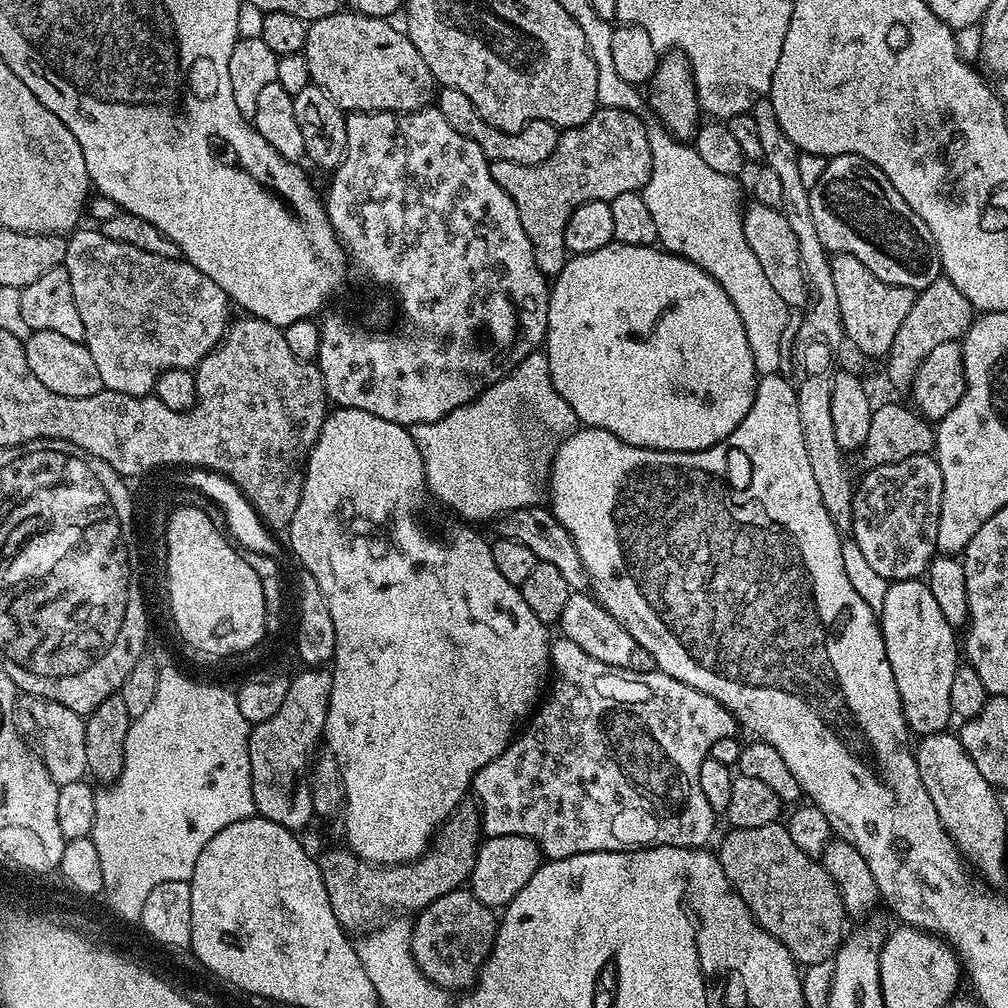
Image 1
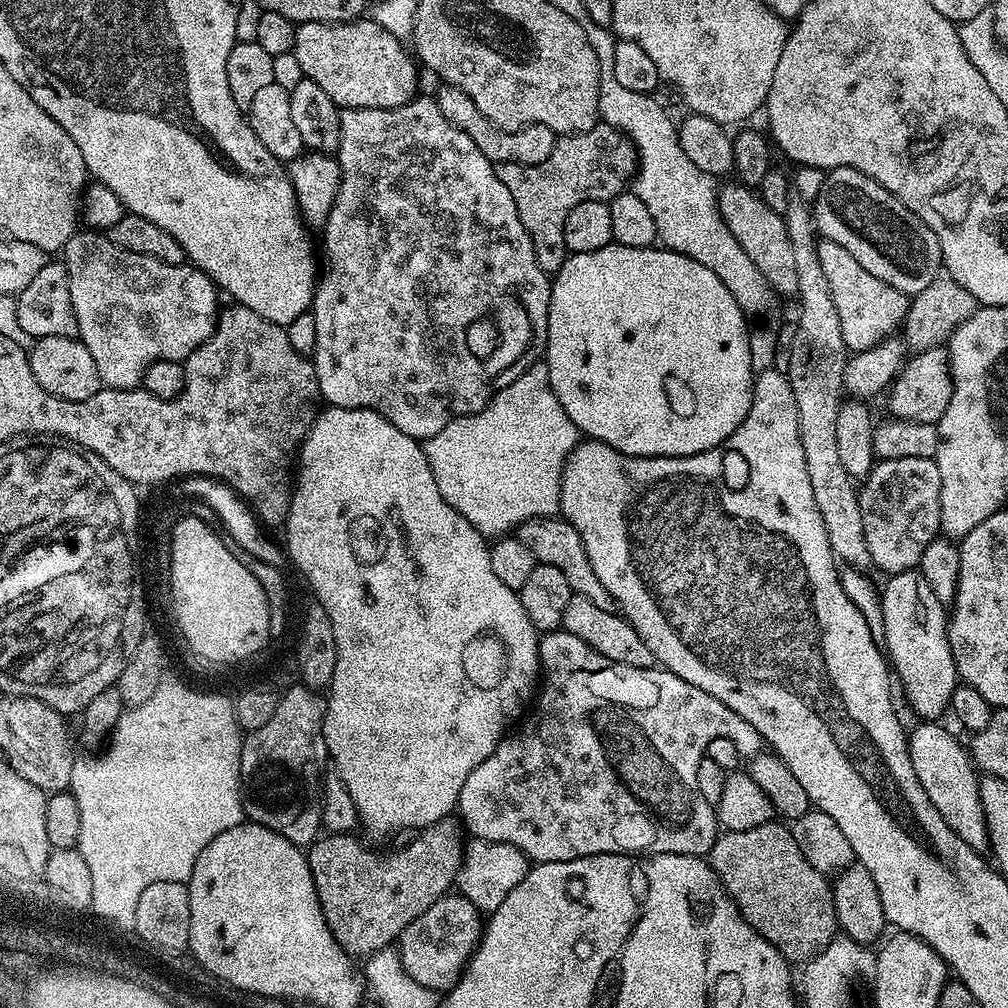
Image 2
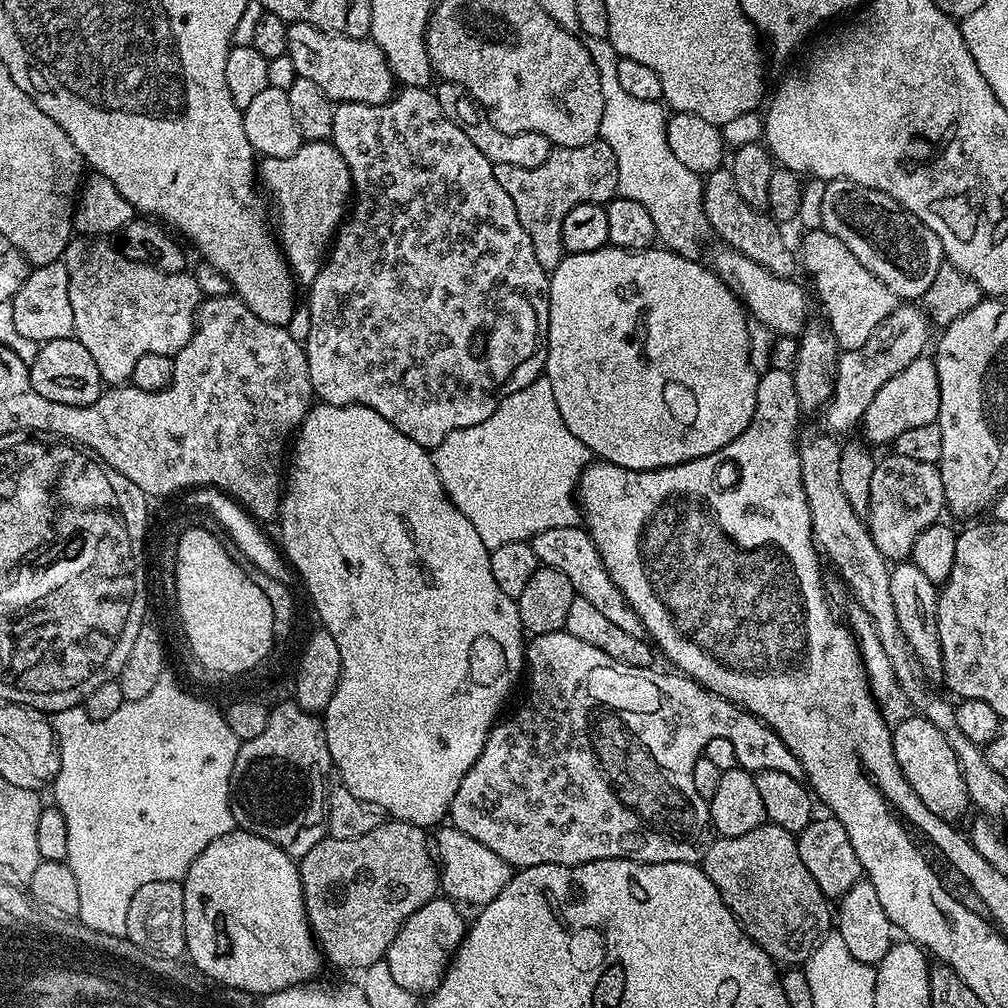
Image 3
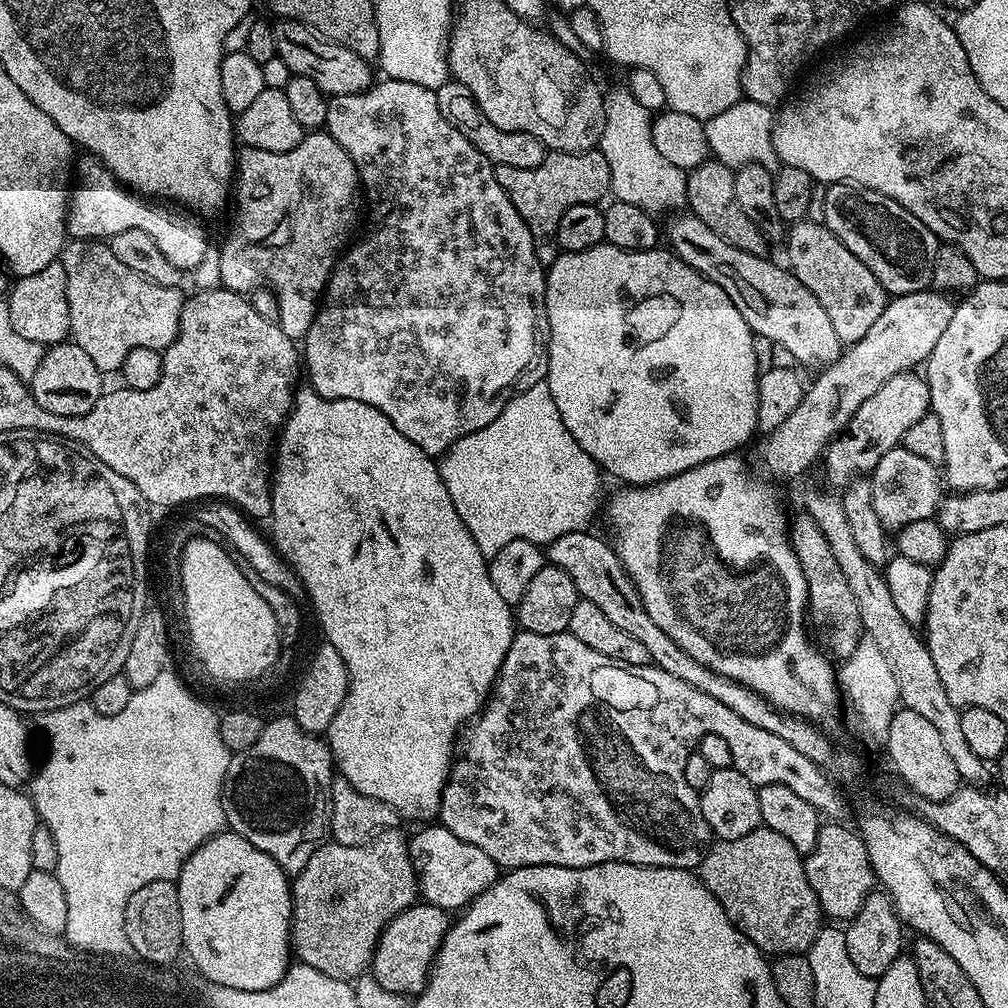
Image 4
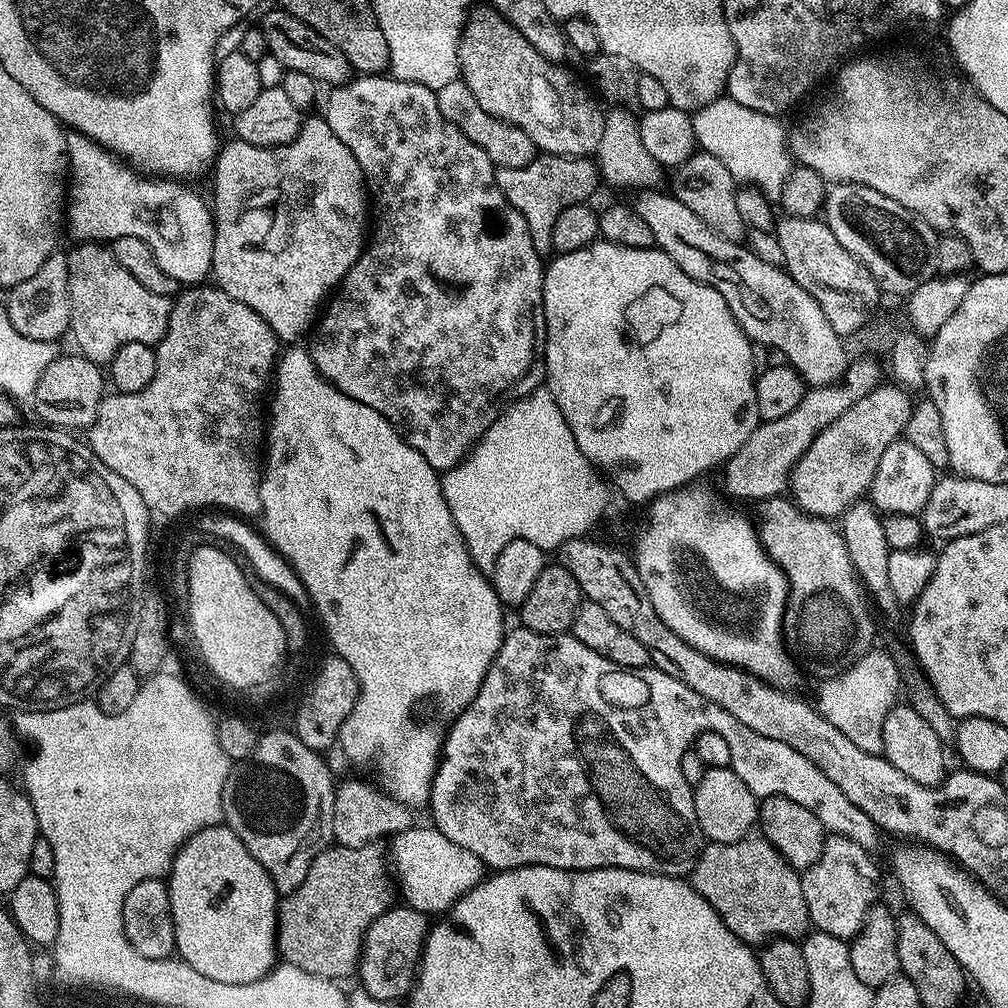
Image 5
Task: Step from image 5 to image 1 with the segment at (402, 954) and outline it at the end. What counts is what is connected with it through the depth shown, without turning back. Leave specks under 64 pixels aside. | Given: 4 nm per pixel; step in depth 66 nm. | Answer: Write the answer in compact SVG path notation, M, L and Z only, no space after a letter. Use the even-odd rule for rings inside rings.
M462 887L455 888L450 894L442 894L436 900L431 900L425 908L419 909L417 916L420 917L412 924L412 953L414 962L422 970L422 974L430 978L430 982L445 990L471 989L479 980L482 966L488 961L496 941L497 913L482 902L478 902L478 898L467 887Z

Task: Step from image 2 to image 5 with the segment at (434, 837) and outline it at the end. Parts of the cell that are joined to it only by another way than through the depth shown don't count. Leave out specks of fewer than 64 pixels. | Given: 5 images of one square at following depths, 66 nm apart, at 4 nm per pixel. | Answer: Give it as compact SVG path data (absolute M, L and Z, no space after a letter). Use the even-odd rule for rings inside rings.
M379 843L357 848L329 846L310 862L302 886L287 893L288 901L278 908L276 951L283 963L337 982L357 971L368 927L394 904L390 860L380 847Z

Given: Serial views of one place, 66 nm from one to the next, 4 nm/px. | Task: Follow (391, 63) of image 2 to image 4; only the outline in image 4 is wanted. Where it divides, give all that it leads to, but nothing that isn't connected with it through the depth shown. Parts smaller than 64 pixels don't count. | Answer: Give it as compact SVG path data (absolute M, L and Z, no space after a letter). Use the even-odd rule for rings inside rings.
M277 19L272 24L272 33L276 55L282 58L282 62L286 62L294 76L310 78L310 82L321 88L325 96L331 98L342 94L358 94L372 87L373 65L358 54L354 54L354 50L321 36L319 32L307 28L297 20Z

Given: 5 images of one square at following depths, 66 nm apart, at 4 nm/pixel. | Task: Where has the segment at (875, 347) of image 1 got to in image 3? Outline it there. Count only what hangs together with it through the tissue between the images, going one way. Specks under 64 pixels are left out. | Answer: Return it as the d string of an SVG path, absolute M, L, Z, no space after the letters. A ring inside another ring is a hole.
M822 226L815 227L805 234L798 247L799 263L816 283L816 296L824 306L824 318L834 334L837 349L840 352L858 350L858 346L863 346L866 338L870 338L876 327L898 307L898 298L881 280L870 274L854 254L850 254L839 238L834 238L834 234Z

